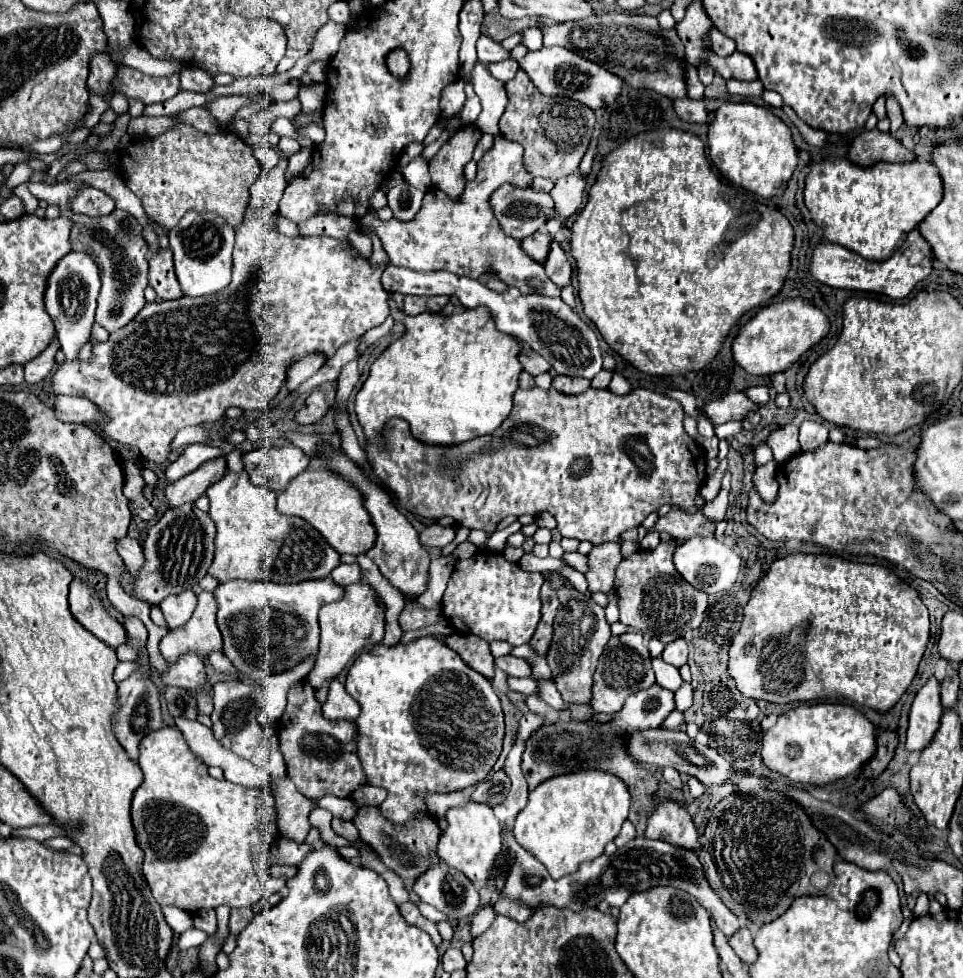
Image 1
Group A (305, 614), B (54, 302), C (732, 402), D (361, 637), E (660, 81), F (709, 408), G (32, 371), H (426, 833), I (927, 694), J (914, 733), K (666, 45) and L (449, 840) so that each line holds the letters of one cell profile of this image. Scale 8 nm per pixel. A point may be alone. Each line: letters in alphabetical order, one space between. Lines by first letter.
A
B
C F
D
E K
G
H
I J
L

